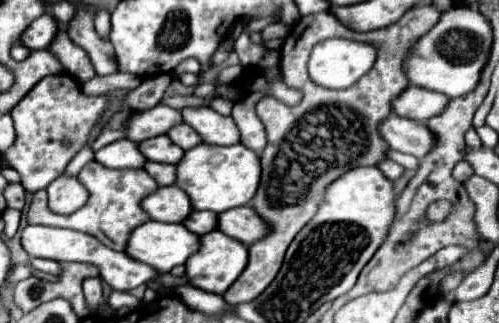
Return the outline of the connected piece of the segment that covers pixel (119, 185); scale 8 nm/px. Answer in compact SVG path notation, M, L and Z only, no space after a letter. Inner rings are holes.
M89 162L81 170L81 184L87 188L89 198L81 210L77 210L69 216L53 214L47 208L47 192L45 190L35 192L33 202L29 206L29 214L27 214L29 224L43 222L45 226L81 230L81 232L93 234L95 238L99 238L105 246L109 246L113 250L123 250L127 240L129 240L129 234L137 226L151 220L149 214L145 214L145 210L141 210L141 200L147 198L149 194L153 194L153 190L157 190L159 186L145 170L111 170L111 168L105 168L97 162Z

